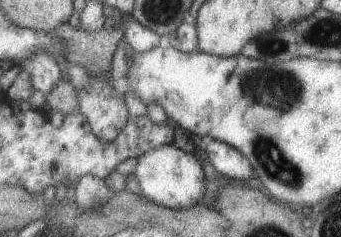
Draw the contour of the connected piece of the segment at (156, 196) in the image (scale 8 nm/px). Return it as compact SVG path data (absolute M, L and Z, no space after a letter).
M169 144L145 151L141 157L136 157L133 167L133 177L139 184L140 191L149 201L171 209L187 209L197 205L205 191L204 175L201 163L193 154L184 152Z

